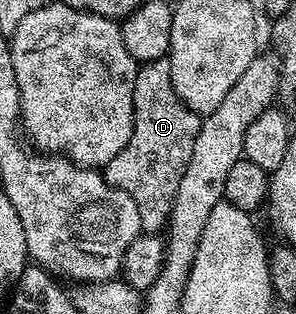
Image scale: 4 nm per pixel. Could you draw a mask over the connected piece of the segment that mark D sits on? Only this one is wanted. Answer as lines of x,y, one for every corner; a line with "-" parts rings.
169,56
155,61
148,61
138,66
136,87
134,88
134,122
132,123
132,139
128,139
128,147
116,155
104,166
104,176
112,187
124,191
136,203
136,211
140,211
142,233
161,234
165,230
172,211
172,203
176,199
176,187
180,187
180,179
184,175
184,167
188,167
188,159
192,159
192,147
196,144
196,135
202,126
202,117
193,113
176,95
176,87
172,87
172,67

